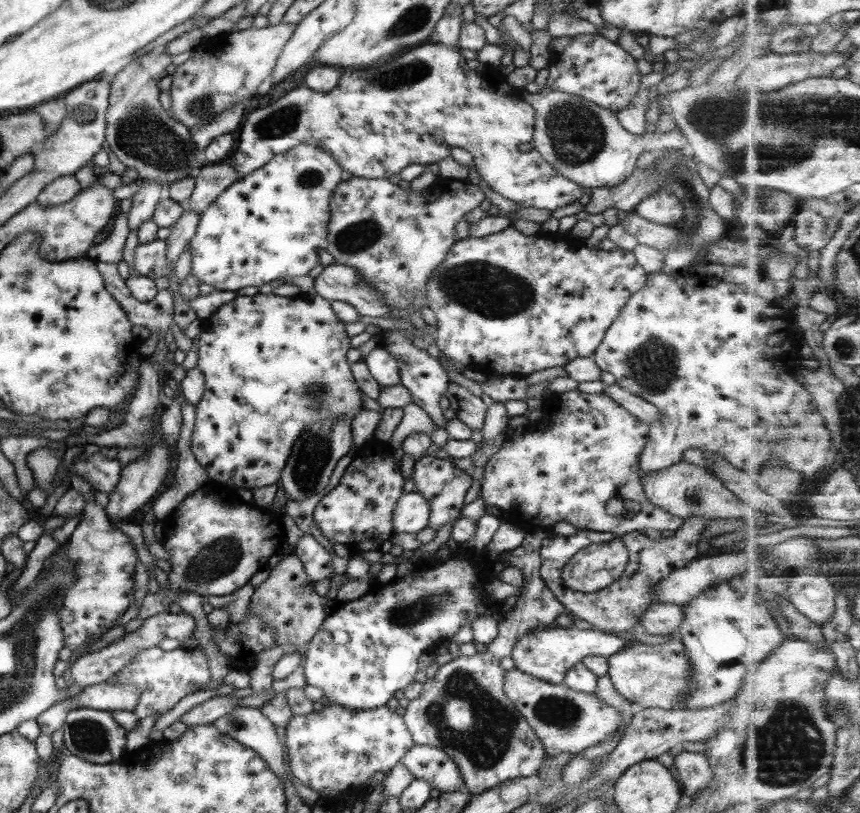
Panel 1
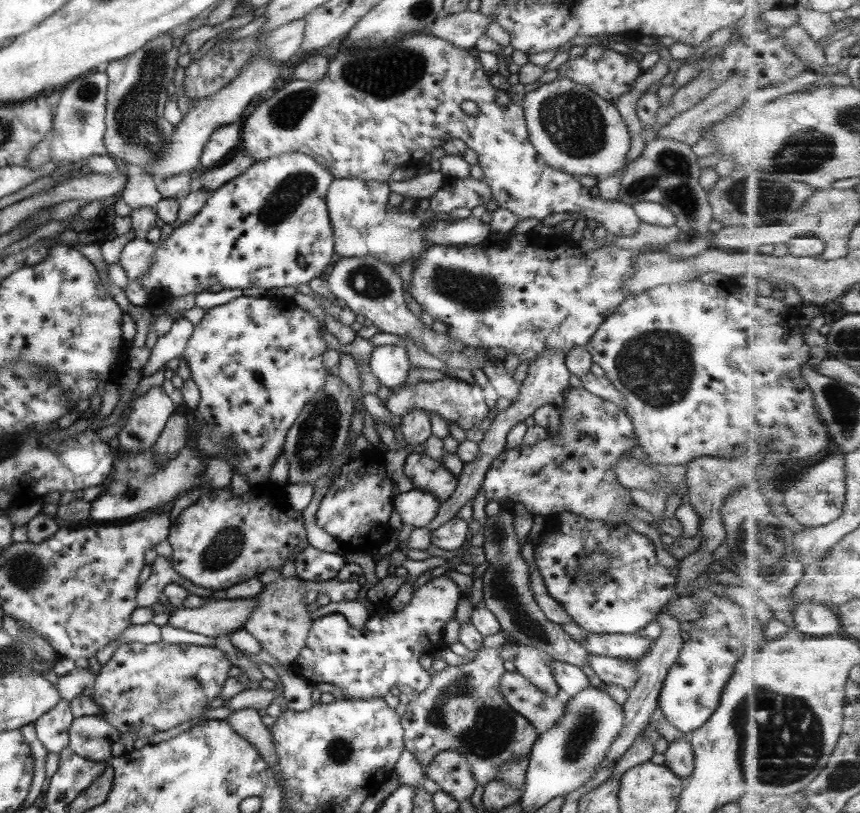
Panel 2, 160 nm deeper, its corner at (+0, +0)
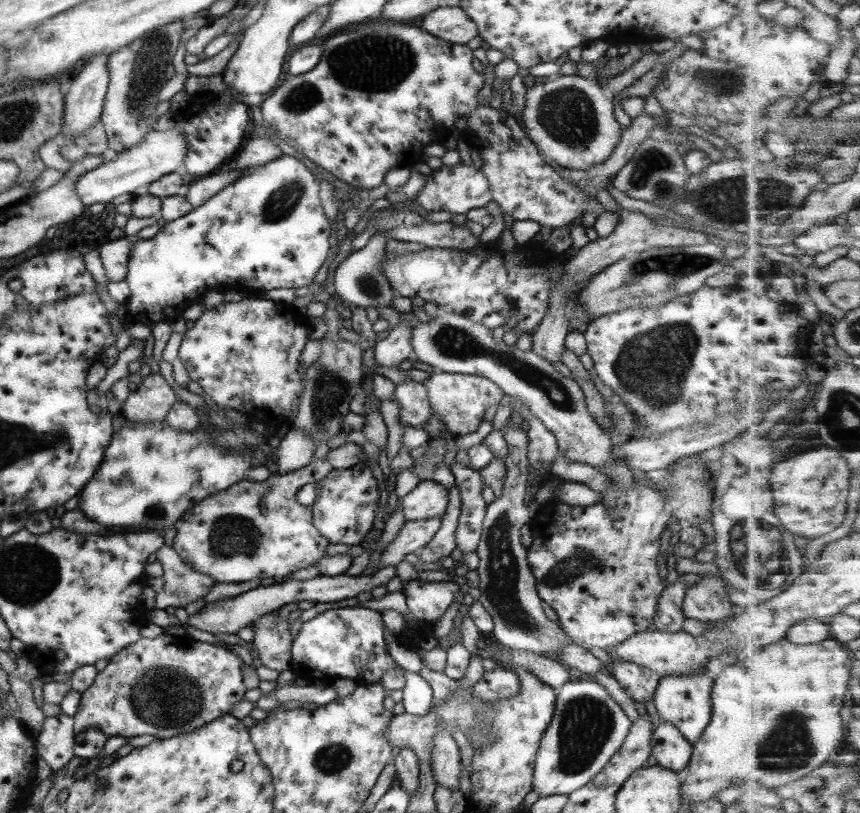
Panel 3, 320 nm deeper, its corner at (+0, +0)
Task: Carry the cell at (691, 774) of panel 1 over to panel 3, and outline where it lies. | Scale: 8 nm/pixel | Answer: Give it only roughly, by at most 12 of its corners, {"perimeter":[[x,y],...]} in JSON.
{"perimeter":[[669,722],[653,730],[657,765],[680,775],[692,746]]}

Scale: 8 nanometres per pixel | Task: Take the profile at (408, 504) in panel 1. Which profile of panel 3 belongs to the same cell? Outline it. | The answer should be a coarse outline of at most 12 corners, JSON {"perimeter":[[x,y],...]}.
{"perimeter":[[424,481],[398,499],[405,520],[441,517],[448,492]]}

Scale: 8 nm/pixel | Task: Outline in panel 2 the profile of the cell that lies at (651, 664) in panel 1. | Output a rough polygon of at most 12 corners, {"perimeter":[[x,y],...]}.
{"perimeter":[[587,653],[586,671],[629,690],[635,660]]}

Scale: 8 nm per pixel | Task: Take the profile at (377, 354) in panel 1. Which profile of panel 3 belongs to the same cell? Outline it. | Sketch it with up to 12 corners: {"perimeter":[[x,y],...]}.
{"perimeter":[[412,312],[402,313],[388,335],[375,340],[376,366],[398,368],[412,357]]}

